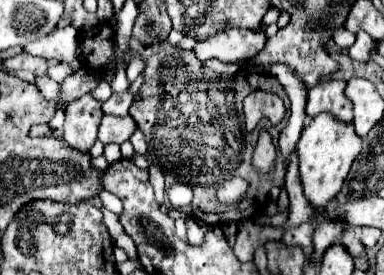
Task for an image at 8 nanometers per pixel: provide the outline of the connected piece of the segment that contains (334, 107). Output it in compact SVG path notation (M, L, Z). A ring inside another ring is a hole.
M325 80L315 88L307 90L307 106L305 112L309 118L329 112L343 124L351 124L351 102L343 96L345 82L343 80Z

